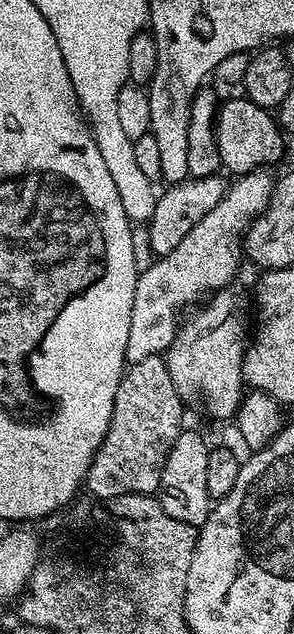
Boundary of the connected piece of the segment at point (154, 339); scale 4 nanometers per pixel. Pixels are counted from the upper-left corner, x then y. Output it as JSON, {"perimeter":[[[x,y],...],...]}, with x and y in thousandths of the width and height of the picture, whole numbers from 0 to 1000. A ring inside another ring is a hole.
{"perimeter":[[[895,265],[816,274],[796,284],[806,287],[769,297],[759,314],[745,314],[745,320],[731,320],[731,326],[718,326],[718,333],[622,371],[595,396],[510,410],[510,418],[469,429],[459,478],[446,484],[446,522],[432,522],[429,571],[558,558],[602,532],[602,498],[616,486],[667,483],[701,465],[721,465],[789,445],[779,442],[803,434],[806,416],[827,412],[813,375],[901,331],[929,306],[935,279],[915,273],[925,271],[912,265]]]}

